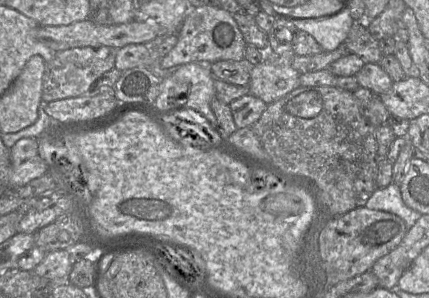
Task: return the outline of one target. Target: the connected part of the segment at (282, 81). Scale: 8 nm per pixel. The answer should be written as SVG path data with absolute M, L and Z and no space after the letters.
M294 54L268 56L250 69L250 94L273 103L300 87L300 73L292 66Z

